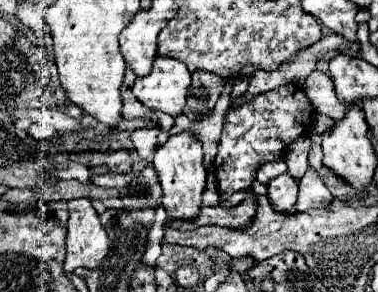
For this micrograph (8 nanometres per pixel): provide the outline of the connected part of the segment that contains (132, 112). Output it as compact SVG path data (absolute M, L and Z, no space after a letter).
M126 69L126 75L124 75L124 85L122 85L122 97L124 97L124 107L122 107L122 115L126 119L146 119L154 125L158 125L158 117L154 111L150 111L148 107L144 107L130 91L132 83L134 83L134 73L130 73L130 69Z

